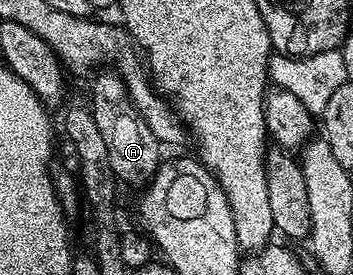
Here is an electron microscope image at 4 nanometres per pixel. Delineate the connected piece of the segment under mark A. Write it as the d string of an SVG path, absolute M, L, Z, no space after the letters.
M100 71L96 75L97 77L92 81L90 106L94 121L98 123L99 134L102 135L106 150L109 152L113 175L121 182L129 181L132 185L138 184L139 181L147 183L162 164L160 141L154 135L154 131L146 127L142 115L138 115L138 107L130 99L130 91L124 80L111 71Z

